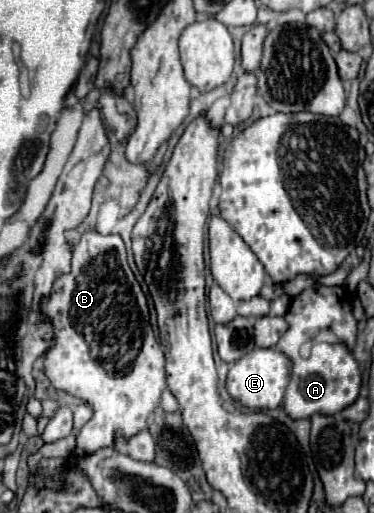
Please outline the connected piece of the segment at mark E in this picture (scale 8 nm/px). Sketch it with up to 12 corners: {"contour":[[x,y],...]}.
{"contour":[[255,348],[229,368],[227,392],[251,410],[281,406],[291,360]]}

